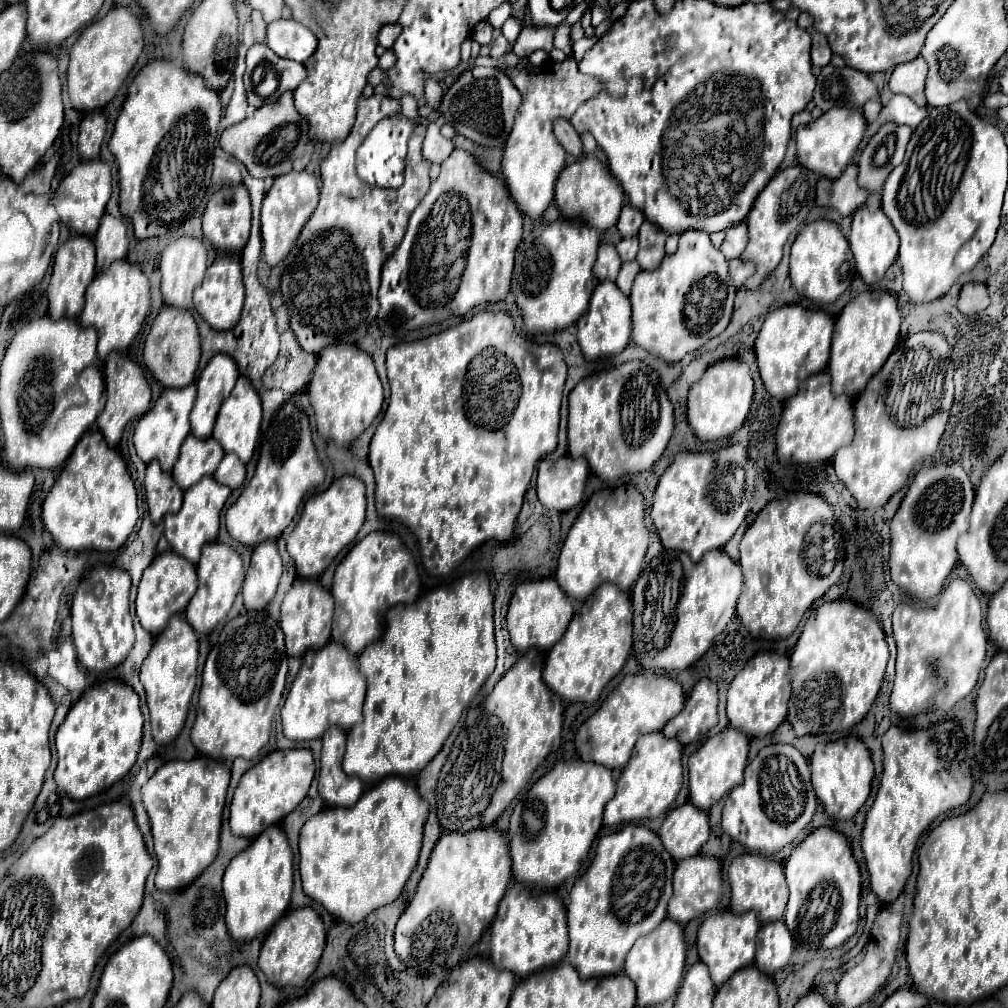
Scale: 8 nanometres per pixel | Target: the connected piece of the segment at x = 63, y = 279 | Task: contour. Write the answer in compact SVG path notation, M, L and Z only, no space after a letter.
M73 235L55 253L53 273L49 283L49 317L79 317L85 305L85 289L95 277L95 249L93 239L85 235Z

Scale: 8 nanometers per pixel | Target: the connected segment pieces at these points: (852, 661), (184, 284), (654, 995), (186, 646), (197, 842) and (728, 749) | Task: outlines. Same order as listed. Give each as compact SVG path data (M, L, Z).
M827 601L819 605L805 621L803 633L791 653L791 667L795 669L793 693L789 703L789 723L797 737L819 735L833 731L847 731L857 725L871 709L879 687L885 677L885 667L889 659L889 649L885 643L885 633L877 617L855 601Z
M181 237L171 241L159 259L159 273L161 273L161 295L167 305L189 309L191 307L191 293L197 285L201 285L203 275L207 269L207 249L201 239Z
M665 919L649 935L635 941L625 961L625 973L631 977L631 981L637 987L639 1007L653 1007L677 993L683 979L683 969L685 969L685 951L687 949L685 949L683 927L671 919Z
M173 615L161 635L157 635L153 649L141 665L141 683L147 695L147 707L151 713L153 739L157 743L171 743L183 729L187 719L189 701L195 691L195 669L197 669L197 635L183 615Z
M209 757L191 761L169 761L161 765L143 787L143 803L151 819L155 839L159 891L175 891L197 879L207 865L213 863L219 847L221 815L225 807L231 773L225 763Z
M733 727L709 737L691 757L689 757L689 801L697 809L709 809L723 795L743 781L743 769L749 755L749 737Z

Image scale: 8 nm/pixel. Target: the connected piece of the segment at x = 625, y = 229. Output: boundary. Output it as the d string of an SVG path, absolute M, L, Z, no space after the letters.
M625 205L621 209L621 215L619 215L619 221L617 221L617 229L623 237L635 237L637 235L637 229L641 227L641 223L645 221L643 213L639 209L633 209L631 205Z

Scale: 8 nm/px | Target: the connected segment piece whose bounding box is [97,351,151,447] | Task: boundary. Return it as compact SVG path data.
M113 351L105 359L105 381L107 381L107 405L105 405L103 413L97 417L97 425L103 431L105 441L111 447L115 447L123 435L125 425L149 409L151 389L149 389L147 379L143 377L141 367L137 363L133 363L133 359L129 359L125 353L119 353L119 351Z

